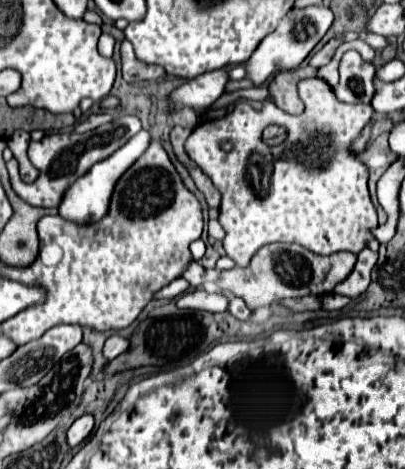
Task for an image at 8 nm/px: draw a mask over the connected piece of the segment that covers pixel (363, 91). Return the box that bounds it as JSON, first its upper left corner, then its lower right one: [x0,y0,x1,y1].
[335,51,375,103]

